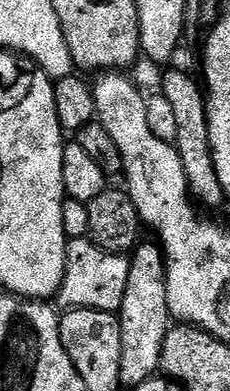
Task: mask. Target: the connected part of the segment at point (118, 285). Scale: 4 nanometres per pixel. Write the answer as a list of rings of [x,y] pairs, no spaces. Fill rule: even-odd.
[[[90,237],[70,239],[67,244],[65,276],[57,295],[58,305],[63,310],[93,308],[115,314],[121,308],[121,300],[125,300],[130,263],[128,255],[105,252]]]

